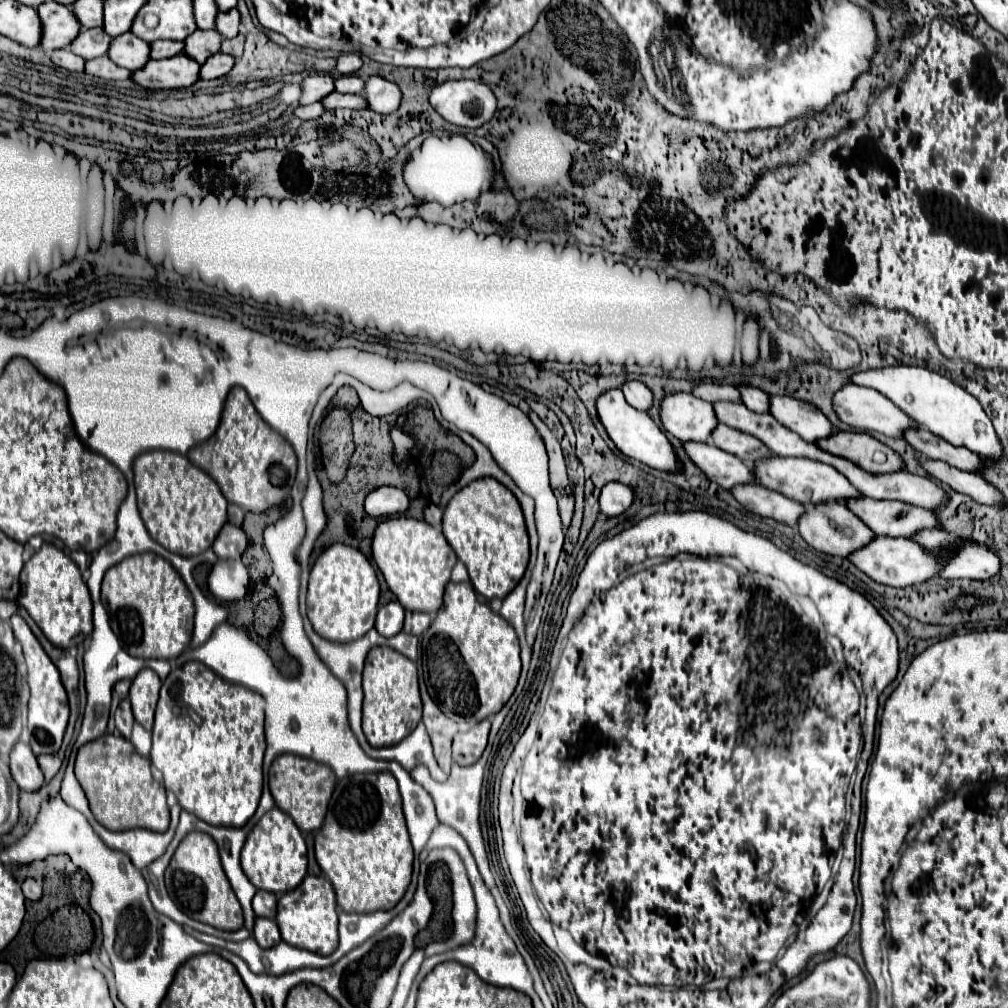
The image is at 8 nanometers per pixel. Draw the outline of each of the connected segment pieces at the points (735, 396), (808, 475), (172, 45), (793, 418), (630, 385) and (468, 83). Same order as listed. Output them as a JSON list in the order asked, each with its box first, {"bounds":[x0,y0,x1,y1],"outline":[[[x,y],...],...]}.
[{"bounds":[692,384,742,402],"outline":[[[698,384],[692,394],[706,402],[742,402],[738,388],[732,384]]]},{"bounds":[754,456,862,506],"outline":[[[770,456],[766,460],[760,460],[754,464],[756,476],[760,478],[760,484],[768,486],[770,490],[776,490],[804,506],[816,506],[822,502],[848,502],[852,498],[860,498],[862,494],[846,480],[844,474],[840,474],[836,468],[810,460],[810,458],[780,458]]]},{"bounds":[152,40,184,60],"outline":[[[156,40],[152,42],[152,60],[162,60],[162,58],[172,58],[176,54],[184,52],[184,42],[172,42],[172,40]]]},{"bounds":[770,396,838,444],"outline":[[[770,396],[770,414],[810,444],[838,432],[814,404],[800,402],[790,396]]]},{"bounds":[622,380,654,412],"outline":[[[640,380],[626,382],[622,386],[622,392],[626,396],[626,402],[630,406],[634,406],[636,410],[640,410],[640,412],[648,412],[650,410],[654,396],[652,396],[652,390],[644,382],[640,382]]]},{"bounds":[430,80,496,128],"outline":[[[452,80],[432,88],[430,104],[450,124],[466,128],[480,128],[496,112],[490,86],[474,80]]]}]

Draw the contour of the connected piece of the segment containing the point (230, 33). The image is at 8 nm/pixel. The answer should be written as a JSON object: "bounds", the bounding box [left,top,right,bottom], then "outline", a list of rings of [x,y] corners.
{"bounds":[216,8,240,38],"outline":[[[232,8],[228,12],[220,12],[216,18],[216,30],[224,38],[234,38],[240,30],[240,12],[236,8]]]}

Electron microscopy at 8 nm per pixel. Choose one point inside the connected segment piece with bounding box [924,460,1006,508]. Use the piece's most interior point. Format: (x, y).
(973, 485)

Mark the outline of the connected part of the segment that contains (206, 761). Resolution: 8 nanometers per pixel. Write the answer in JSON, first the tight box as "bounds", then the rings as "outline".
{"bounds":[152,662,264,826],"outline":[[[186,662],[162,682],[152,728],[152,764],[164,774],[164,788],[174,792],[180,806],[212,826],[244,826],[262,796],[264,758],[264,698],[254,690],[226,682],[200,662]]]}

